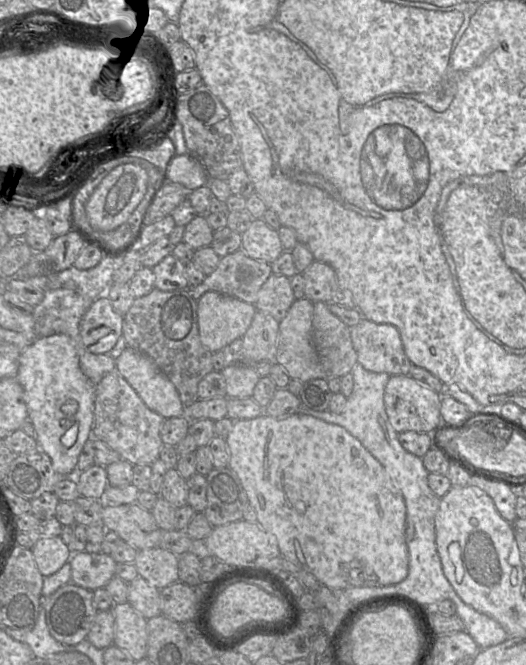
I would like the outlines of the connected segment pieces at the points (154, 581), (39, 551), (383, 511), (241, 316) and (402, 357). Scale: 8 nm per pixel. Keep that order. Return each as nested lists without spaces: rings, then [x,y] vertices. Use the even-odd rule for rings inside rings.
[[[164,548],[138,550],[134,565],[140,577],[160,590],[179,581],[179,556]]]
[[[60,536],[40,537],[31,551],[36,566],[44,577],[60,570],[73,555],[69,545]]]
[[[265,413],[253,419],[236,420],[225,439],[229,449],[228,467],[237,475],[249,503],[257,514],[257,523],[270,533],[281,556],[312,574],[320,585],[335,589],[384,587],[400,583],[408,575],[408,549],[405,540],[406,505],[401,492],[392,484],[381,463],[342,426],[310,415],[296,413],[287,418],[273,418]]]
[[[209,291],[197,300],[197,324],[202,345],[212,353],[242,338],[256,307],[237,298]]]
[[[363,318],[351,327],[357,361],[366,370],[388,375],[407,375],[413,364],[407,357],[398,329]]]

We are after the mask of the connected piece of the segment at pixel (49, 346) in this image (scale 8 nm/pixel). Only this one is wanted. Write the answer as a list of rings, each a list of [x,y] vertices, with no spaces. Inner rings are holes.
[[[62,333],[36,339],[18,359],[17,380],[24,391],[28,420],[35,432],[38,447],[51,459],[55,471],[62,477],[74,476],[82,449],[93,437],[95,385],[85,376],[79,365],[79,357],[72,339]]]

